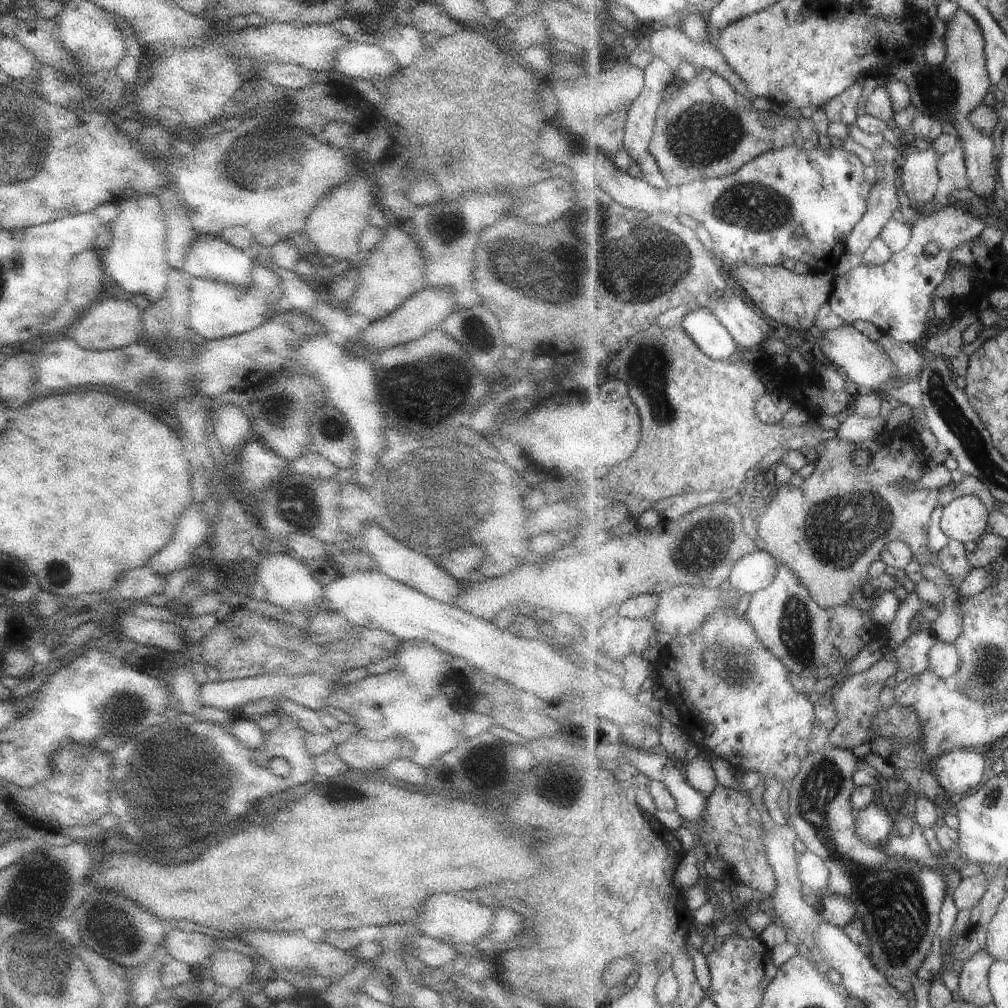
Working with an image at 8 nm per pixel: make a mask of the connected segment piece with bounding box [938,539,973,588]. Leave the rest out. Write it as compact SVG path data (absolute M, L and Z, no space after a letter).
M949 540L949 542L939 550L938 559L939 568L945 570L950 576L953 586L959 588L962 580L973 568L968 564L968 552L965 546L958 540Z

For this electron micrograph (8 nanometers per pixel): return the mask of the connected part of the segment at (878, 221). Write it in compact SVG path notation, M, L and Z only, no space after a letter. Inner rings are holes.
M892 166L879 167L879 170L883 170L883 179L877 179L873 184L868 211L849 235L847 242L849 254L862 255L880 236L885 224L892 219L895 208L899 207L897 188L895 188L895 169L897 168Z

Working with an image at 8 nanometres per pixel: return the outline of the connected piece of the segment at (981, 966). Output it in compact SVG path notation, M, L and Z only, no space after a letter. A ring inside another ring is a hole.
M979 950L966 963L958 966L961 1000L978 1006L993 1004L988 976L996 958L987 950Z

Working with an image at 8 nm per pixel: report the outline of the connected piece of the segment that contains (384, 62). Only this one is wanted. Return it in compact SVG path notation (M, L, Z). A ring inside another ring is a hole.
M349 39L334 52L333 69L354 78L391 80L401 67L382 46L368 45Z

